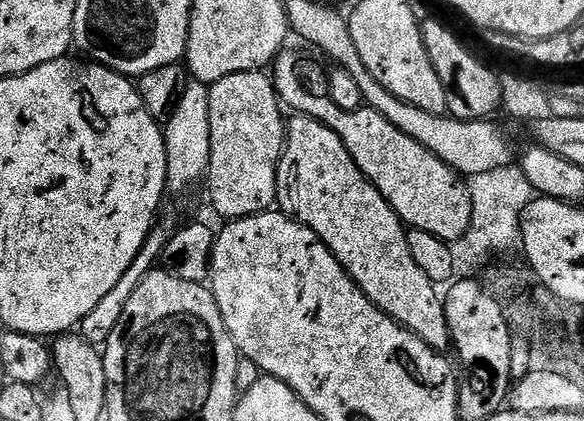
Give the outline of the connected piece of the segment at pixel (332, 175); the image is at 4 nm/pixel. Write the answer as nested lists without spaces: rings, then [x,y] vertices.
[[[293,114],[287,120],[285,151],[277,167],[277,190],[285,194],[288,188],[289,200],[293,203],[292,215],[306,224],[328,246],[333,257],[345,267],[346,274],[360,286],[366,298],[402,328],[414,332],[427,346],[442,354],[448,353],[453,339],[447,326],[445,302],[438,285],[433,284],[431,278],[419,270],[415,258],[411,258],[406,225],[401,223],[387,198],[383,198],[383,194],[379,194],[363,170],[359,170],[347,146],[343,146],[343,138],[310,116]]]

